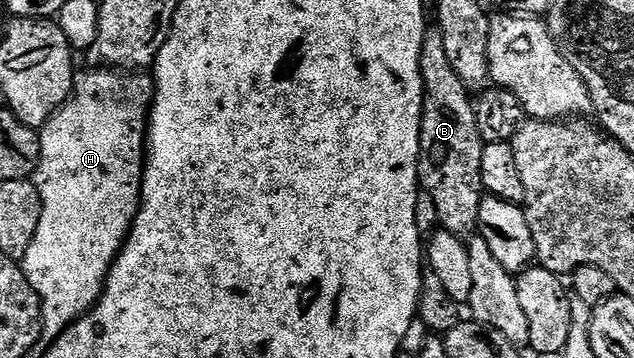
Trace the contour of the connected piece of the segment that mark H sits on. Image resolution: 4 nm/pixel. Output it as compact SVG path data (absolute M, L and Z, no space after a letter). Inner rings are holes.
M92 69L96 71L80 71L72 89L72 95L63 103L60 110L44 124L39 132L40 137L40 164L36 166L34 182L40 200L42 201L42 221L38 221L38 233L34 233L34 241L30 241L30 249L26 249L22 266L24 275L30 281L34 293L40 298L42 309L42 335L45 340L51 341L72 323L83 319L104 292L104 282L108 280L108 271L112 267L116 255L128 237L128 231L140 210L140 186L144 180L144 161L146 158L146 136L148 134L148 117L152 109L154 94L154 79L148 73L121 73L116 69Z

